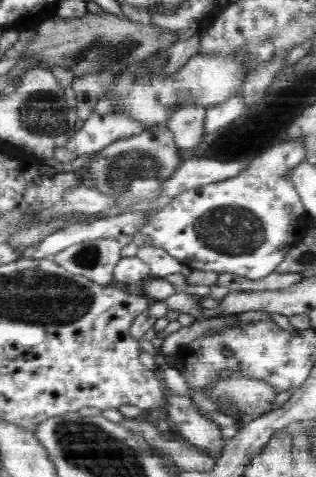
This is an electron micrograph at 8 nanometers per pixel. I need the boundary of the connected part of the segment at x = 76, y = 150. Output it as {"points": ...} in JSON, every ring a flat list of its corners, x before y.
{"points":[[92,113,85,121,79,123,78,130,68,136,66,144,62,147,78,157,88,156,126,134,136,134,143,129,140,125,128,121,128,117,116,116,114,113]]}

